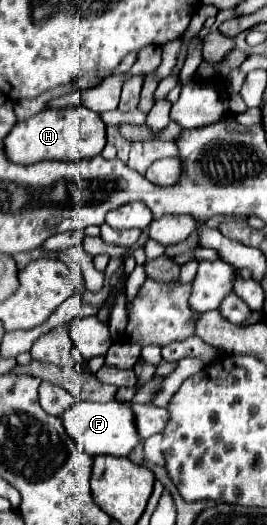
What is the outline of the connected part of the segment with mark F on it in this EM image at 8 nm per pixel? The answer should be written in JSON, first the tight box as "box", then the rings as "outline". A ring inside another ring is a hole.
{"box":[61,400,139,458],"outline":[[[79,400],[61,416],[61,420],[63,420],[67,434],[73,438],[73,442],[79,448],[83,448],[91,458],[127,456],[139,442],[139,434],[137,434],[137,428],[133,422],[133,412],[131,412],[129,404],[119,404],[119,402],[95,404],[95,402]]]}

